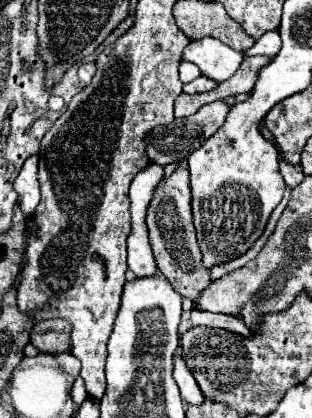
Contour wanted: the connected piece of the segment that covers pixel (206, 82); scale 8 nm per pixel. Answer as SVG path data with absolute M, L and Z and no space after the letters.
M197 77L197 79L193 79L191 83L187 83L187 85L183 85L183 91L185 93L189 93L189 95L195 95L195 93L203 93L203 91L209 91L209 89L213 89L217 83L215 81L211 81L209 77Z

